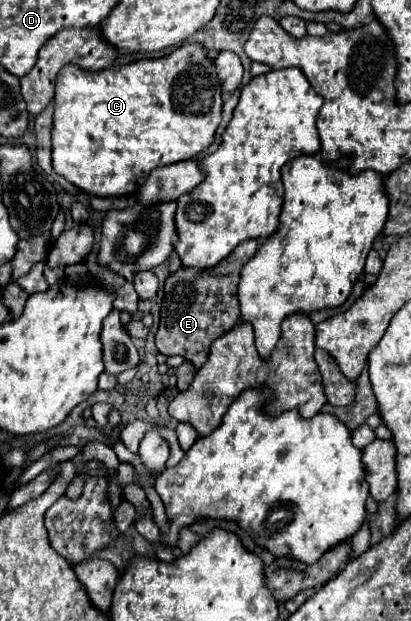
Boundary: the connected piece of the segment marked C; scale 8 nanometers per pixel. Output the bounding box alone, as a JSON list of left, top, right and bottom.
[52,43,222,197]

